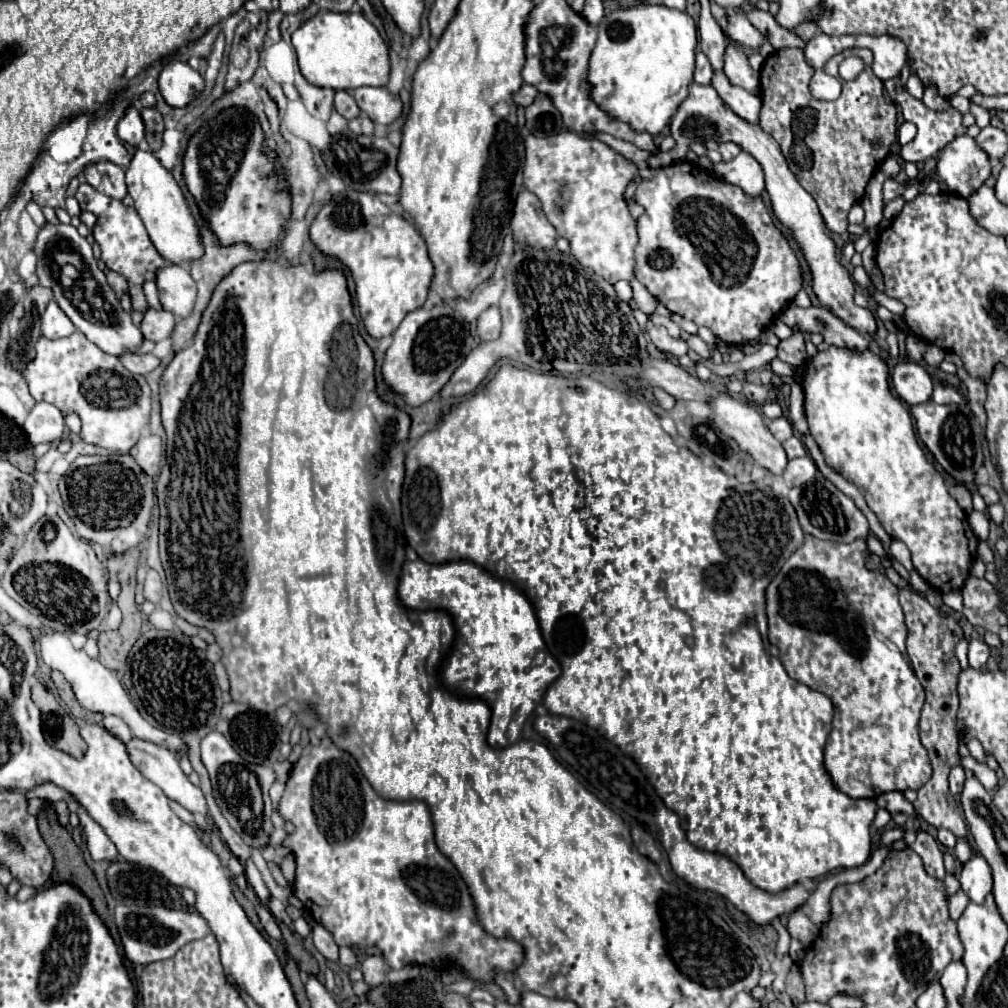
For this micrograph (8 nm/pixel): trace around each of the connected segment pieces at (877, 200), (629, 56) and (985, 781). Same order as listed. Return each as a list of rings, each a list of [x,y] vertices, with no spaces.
[[[878,170],[870,180],[868,180],[868,186],[866,186],[866,192],[864,192],[864,198],[860,200],[860,206],[864,208],[866,212],[866,230],[876,238],[878,234],[878,224],[882,220],[882,210],[884,210],[884,200],[882,200],[882,184],[886,180],[886,174],[882,170]]]
[[[636,6],[634,10],[618,8],[610,12],[598,26],[598,40],[588,62],[586,80],[592,86],[588,94],[590,100],[594,100],[600,110],[612,116],[612,120],[628,124],[634,132],[648,132],[658,136],[688,96],[696,44],[696,24],[680,10],[670,10],[666,6]]]
[[[968,756],[961,758],[961,766],[966,770],[970,770],[988,792],[992,792],[996,788],[998,776],[996,776],[996,772],[986,762],[978,762],[972,756]]]

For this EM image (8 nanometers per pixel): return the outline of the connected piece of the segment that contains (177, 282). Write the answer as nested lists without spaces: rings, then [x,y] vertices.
[[[166,264],[164,268],[160,268],[156,286],[164,310],[172,312],[176,318],[190,316],[196,302],[196,282],[184,266]]]

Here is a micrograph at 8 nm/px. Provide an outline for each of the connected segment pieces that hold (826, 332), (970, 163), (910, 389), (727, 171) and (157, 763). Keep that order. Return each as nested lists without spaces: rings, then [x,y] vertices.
[[[788,304],[782,308],[778,318],[788,326],[798,326],[802,332],[808,332],[808,334],[820,332],[824,336],[824,342],[832,346],[858,348],[858,350],[868,348],[868,340],[858,330],[854,330],[852,326],[846,326],[838,316],[834,316],[824,306],[800,308],[800,306]]]
[[[968,134],[956,136],[936,156],[934,178],[944,182],[950,192],[966,198],[990,176],[992,166],[988,154]]]
[[[900,362],[892,372],[892,384],[896,394],[910,406],[924,404],[932,396],[934,380],[924,366],[916,362]]]
[[[744,150],[730,162],[714,164],[714,172],[716,172],[718,178],[722,178],[726,182],[742,186],[746,190],[746,194],[750,194],[750,196],[756,196],[756,194],[764,192],[762,166],[758,164],[756,158],[752,158]]]
[[[132,736],[130,742],[126,742],[126,752],[132,760],[132,764],[150,780],[154,782],[158,788],[162,788],[162,792],[170,798],[170,800],[176,800],[178,804],[182,804],[186,810],[190,812],[208,812],[206,808],[206,800],[202,796],[202,790],[198,786],[194,786],[188,776],[182,772],[180,764],[178,764],[178,756],[176,752],[168,750],[166,746],[158,746],[154,742],[148,742],[148,740],[142,740],[142,738],[136,738]]]

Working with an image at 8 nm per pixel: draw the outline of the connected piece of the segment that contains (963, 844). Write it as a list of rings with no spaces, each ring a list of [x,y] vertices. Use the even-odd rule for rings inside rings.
[[[958,838],[958,840],[956,840],[954,856],[956,856],[960,862],[966,862],[966,860],[972,856],[972,848],[968,846],[968,842],[966,842],[964,838]]]

